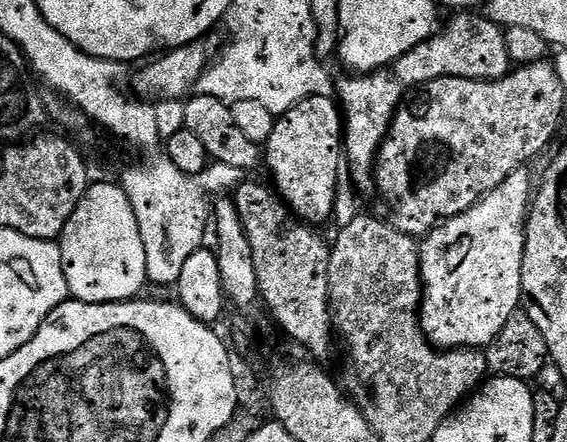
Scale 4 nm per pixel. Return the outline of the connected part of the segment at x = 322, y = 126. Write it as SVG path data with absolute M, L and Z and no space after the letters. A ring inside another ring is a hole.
M311 96L281 115L274 123L272 136L264 143L264 162L270 165L273 189L293 214L311 224L328 221L338 198L338 169L344 166L344 116L339 103L333 97Z

